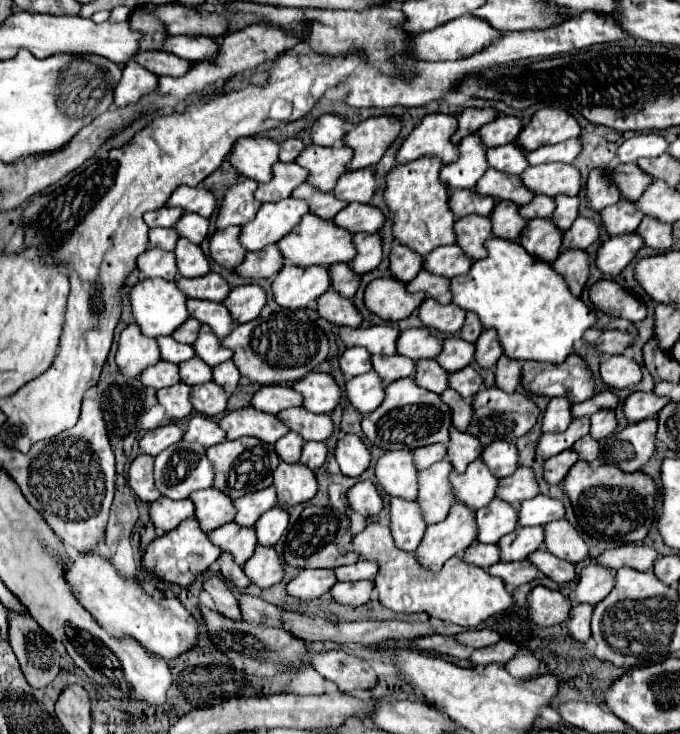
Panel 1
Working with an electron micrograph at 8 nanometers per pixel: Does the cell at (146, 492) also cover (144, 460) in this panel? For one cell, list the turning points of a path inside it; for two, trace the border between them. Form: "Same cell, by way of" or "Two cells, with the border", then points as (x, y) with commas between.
Same cell, by way of (148, 476)

